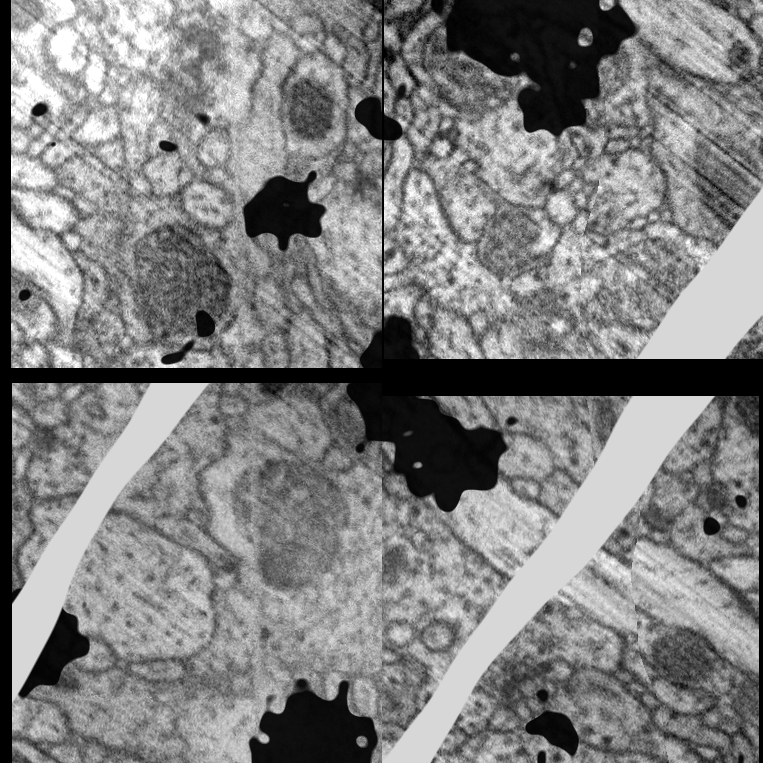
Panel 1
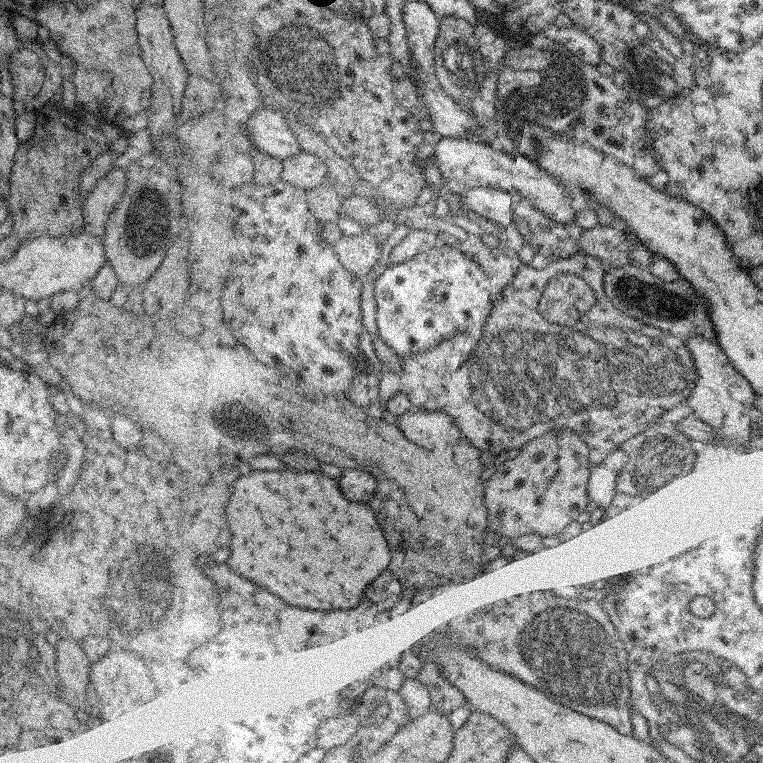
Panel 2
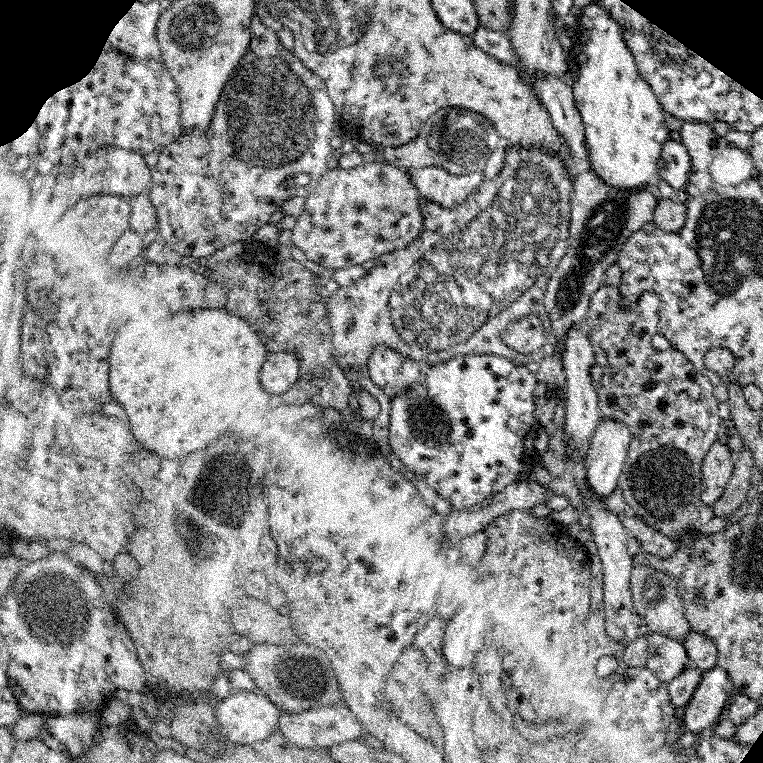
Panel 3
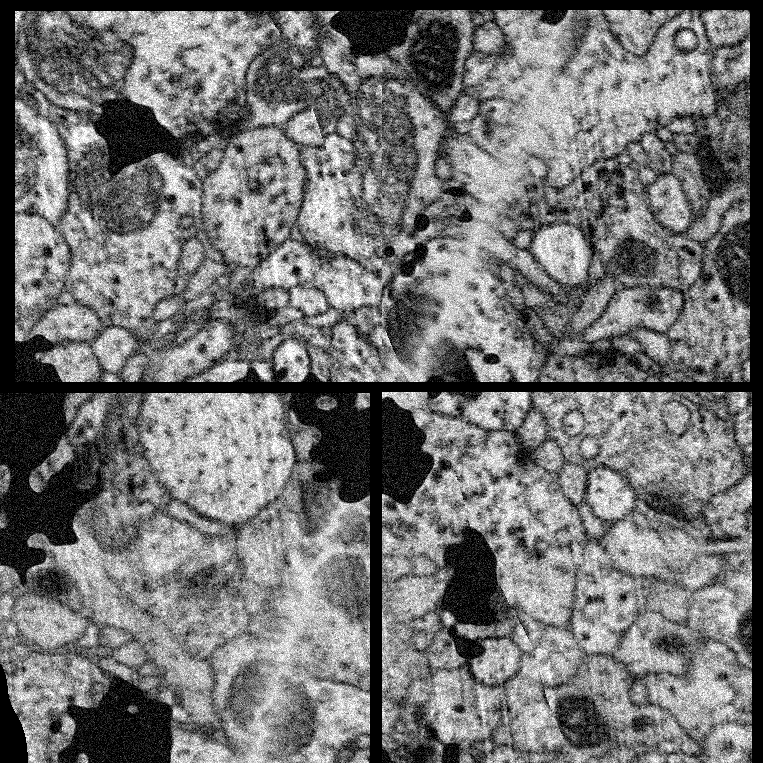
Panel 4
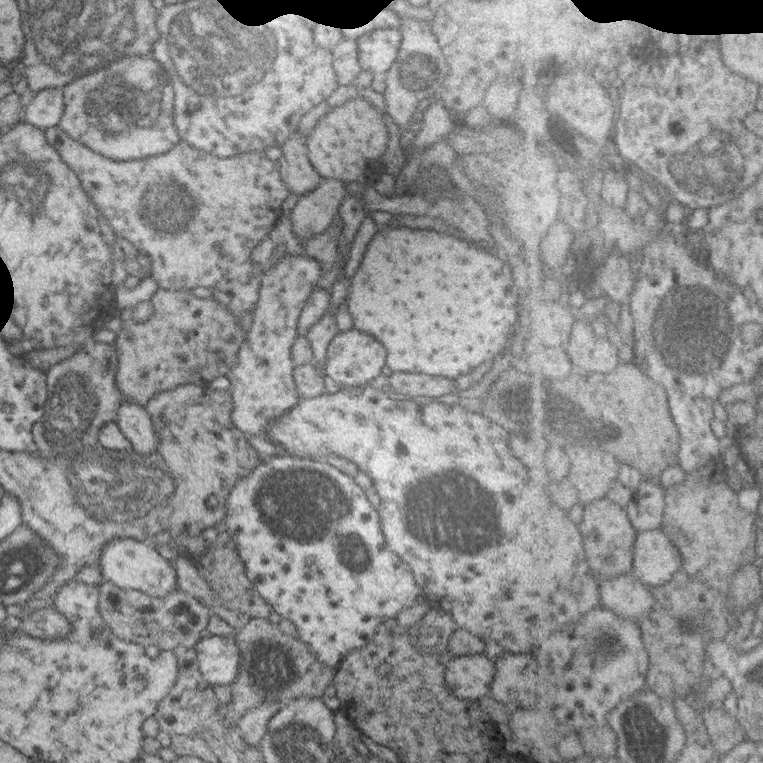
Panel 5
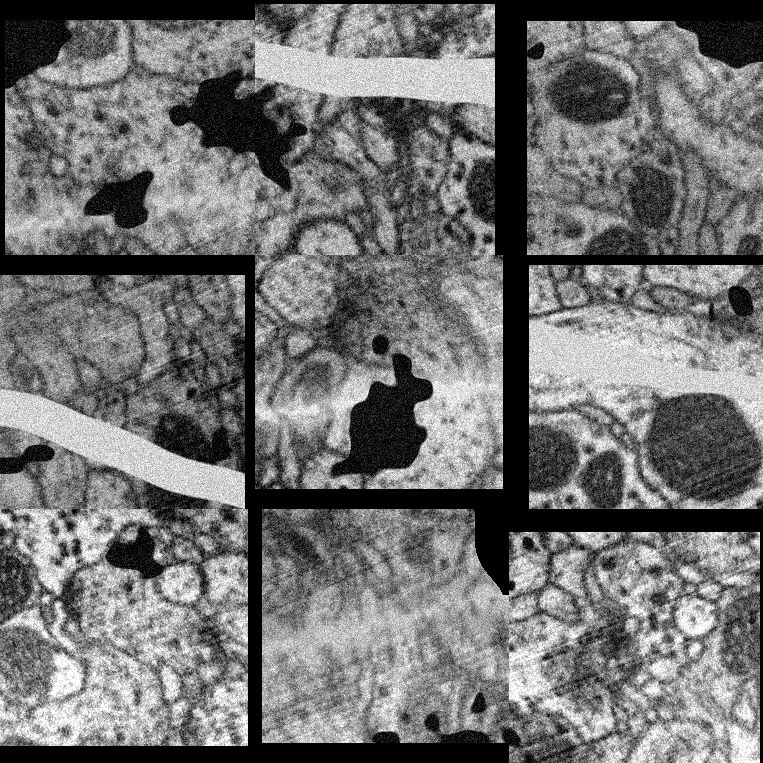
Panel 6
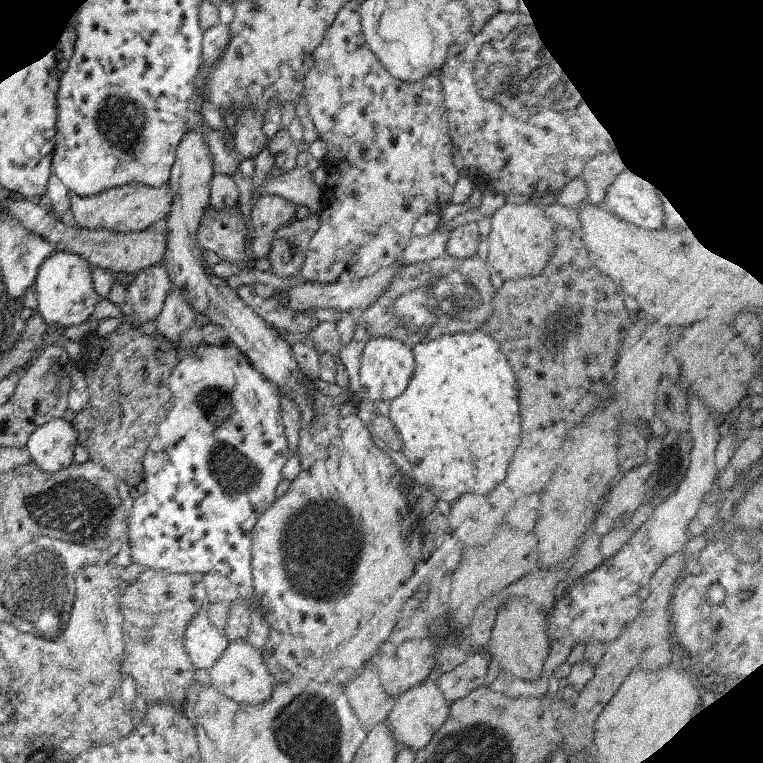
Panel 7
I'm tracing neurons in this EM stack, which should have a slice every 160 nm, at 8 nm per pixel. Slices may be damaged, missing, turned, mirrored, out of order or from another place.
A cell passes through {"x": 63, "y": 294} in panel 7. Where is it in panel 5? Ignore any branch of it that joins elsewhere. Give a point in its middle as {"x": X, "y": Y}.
{"x": 127, "y": 564}

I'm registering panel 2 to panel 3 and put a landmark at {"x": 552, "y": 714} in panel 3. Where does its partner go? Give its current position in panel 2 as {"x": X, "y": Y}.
{"x": 285, "y": 18}

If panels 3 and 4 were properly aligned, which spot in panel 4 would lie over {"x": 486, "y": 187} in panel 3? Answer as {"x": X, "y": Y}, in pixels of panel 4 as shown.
{"x": 345, "y": 129}

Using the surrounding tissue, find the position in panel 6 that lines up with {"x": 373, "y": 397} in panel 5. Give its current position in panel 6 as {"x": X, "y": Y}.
{"x": 631, "y": 308}

